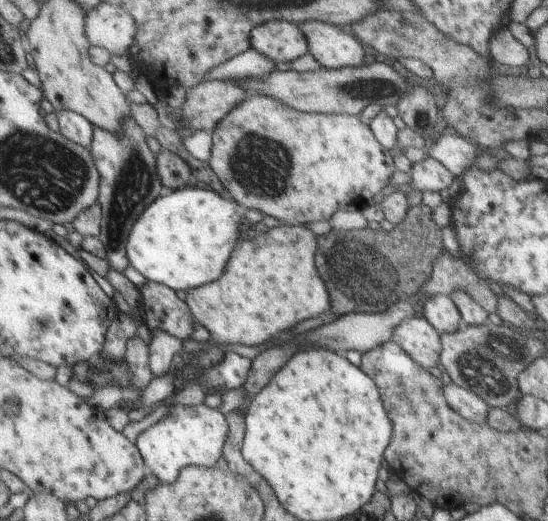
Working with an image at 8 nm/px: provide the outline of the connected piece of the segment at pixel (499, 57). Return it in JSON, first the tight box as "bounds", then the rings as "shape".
{"bounds":[489,26,530,67],"shape":[[[506,26],[493,33],[493,37],[489,39],[489,51],[497,64],[503,63],[512,67],[530,66],[527,47],[519,43]]]}

